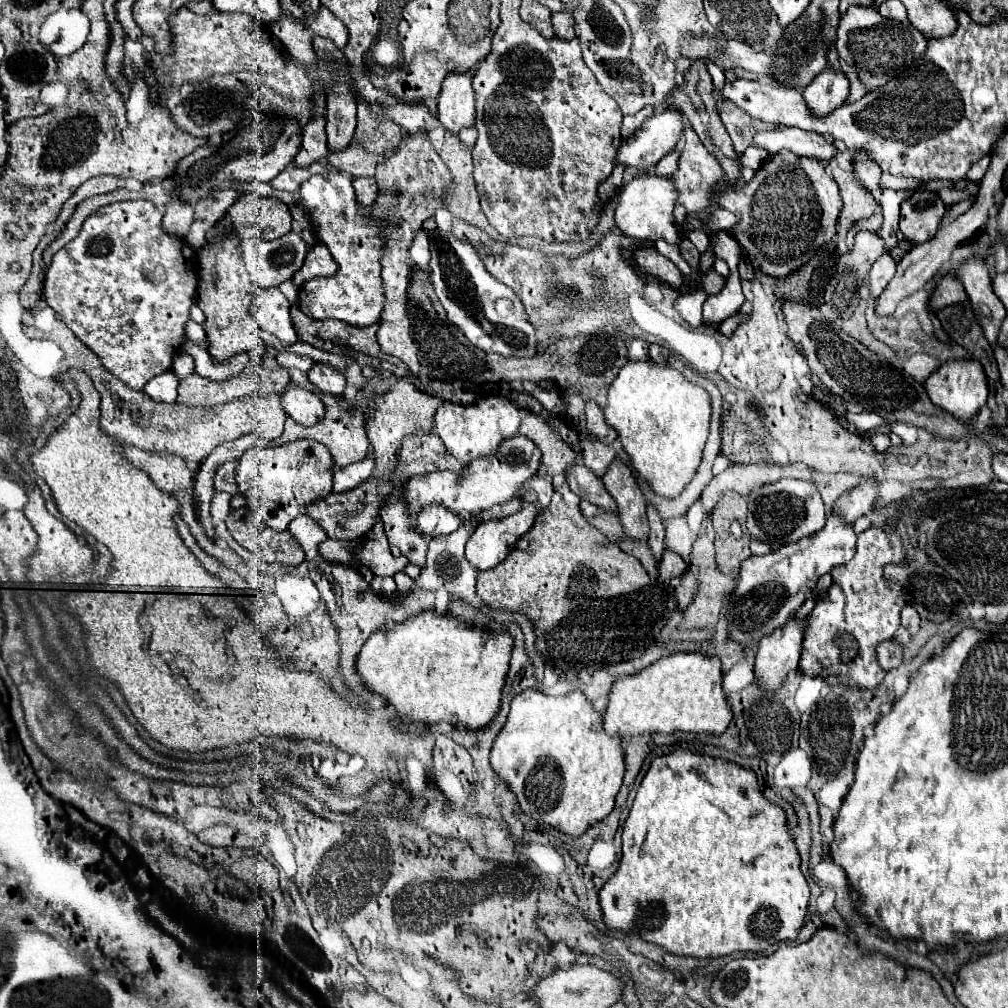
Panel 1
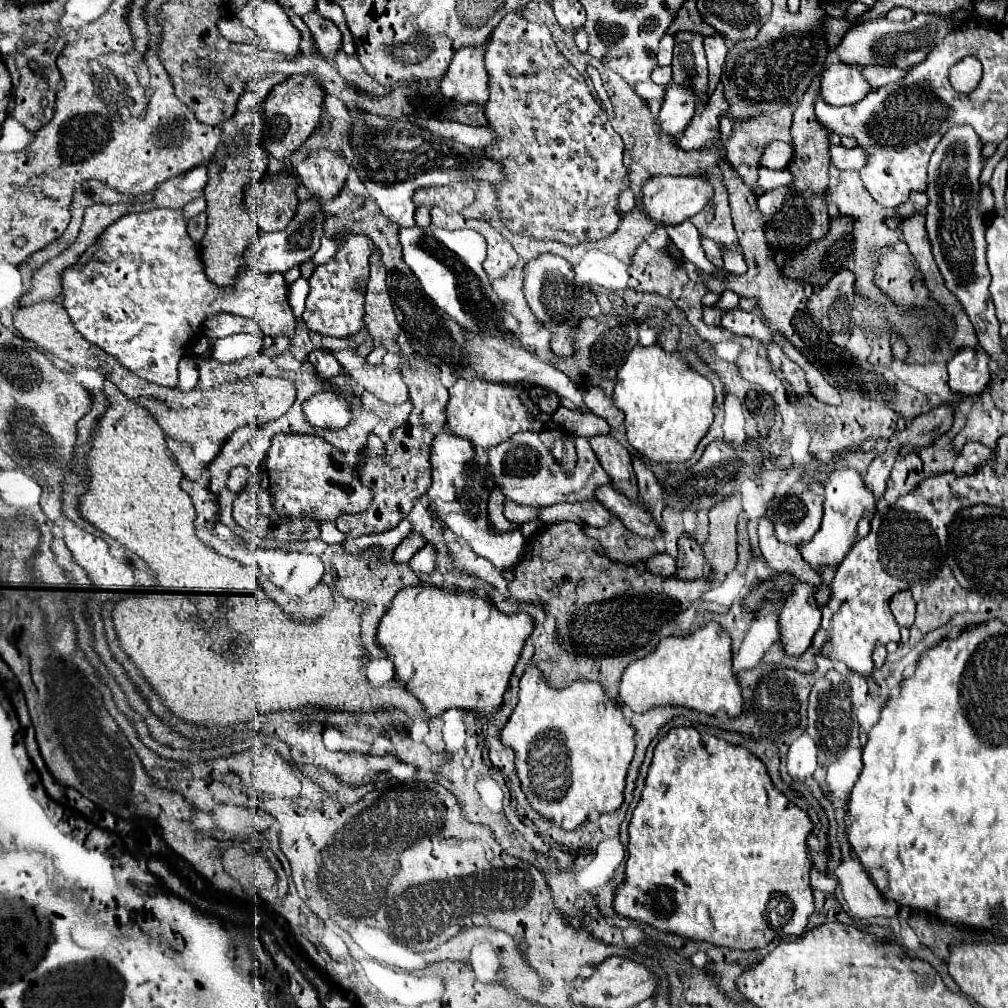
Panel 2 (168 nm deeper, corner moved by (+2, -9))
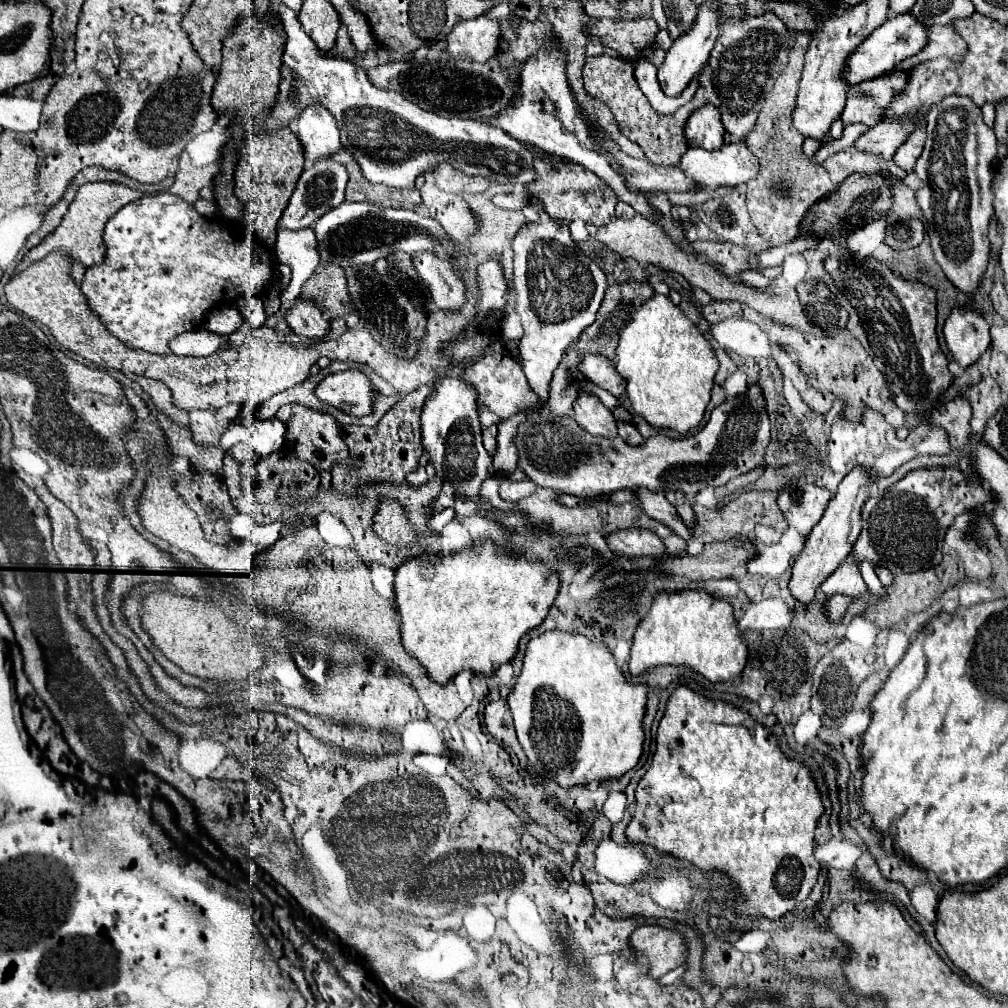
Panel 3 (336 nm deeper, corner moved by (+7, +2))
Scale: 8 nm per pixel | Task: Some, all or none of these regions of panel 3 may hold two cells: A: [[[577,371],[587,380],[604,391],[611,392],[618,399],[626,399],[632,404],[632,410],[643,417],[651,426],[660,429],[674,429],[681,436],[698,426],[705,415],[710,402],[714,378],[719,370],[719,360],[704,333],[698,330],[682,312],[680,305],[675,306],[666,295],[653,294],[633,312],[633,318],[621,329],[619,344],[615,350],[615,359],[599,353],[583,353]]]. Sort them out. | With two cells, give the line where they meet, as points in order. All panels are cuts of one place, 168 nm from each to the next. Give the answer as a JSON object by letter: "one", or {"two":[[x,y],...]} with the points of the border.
{"A":{"two":[[614,360],[615,370],[625,381],[625,397]]}}

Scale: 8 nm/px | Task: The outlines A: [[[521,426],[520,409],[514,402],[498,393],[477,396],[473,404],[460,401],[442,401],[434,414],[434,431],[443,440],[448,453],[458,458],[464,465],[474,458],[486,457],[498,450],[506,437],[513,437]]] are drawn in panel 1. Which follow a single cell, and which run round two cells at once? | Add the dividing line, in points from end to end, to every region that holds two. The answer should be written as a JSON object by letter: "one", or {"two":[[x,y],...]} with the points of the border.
{"A":"one"}

